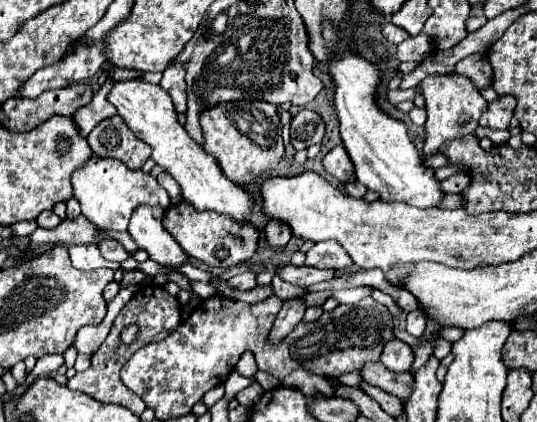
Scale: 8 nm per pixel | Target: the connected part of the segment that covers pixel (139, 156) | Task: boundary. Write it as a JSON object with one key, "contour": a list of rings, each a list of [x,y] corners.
{"contour":[[[120,115],[100,121],[88,135],[88,143],[98,157],[118,159],[130,169],[140,169],[150,157],[150,147],[136,139]]]}

